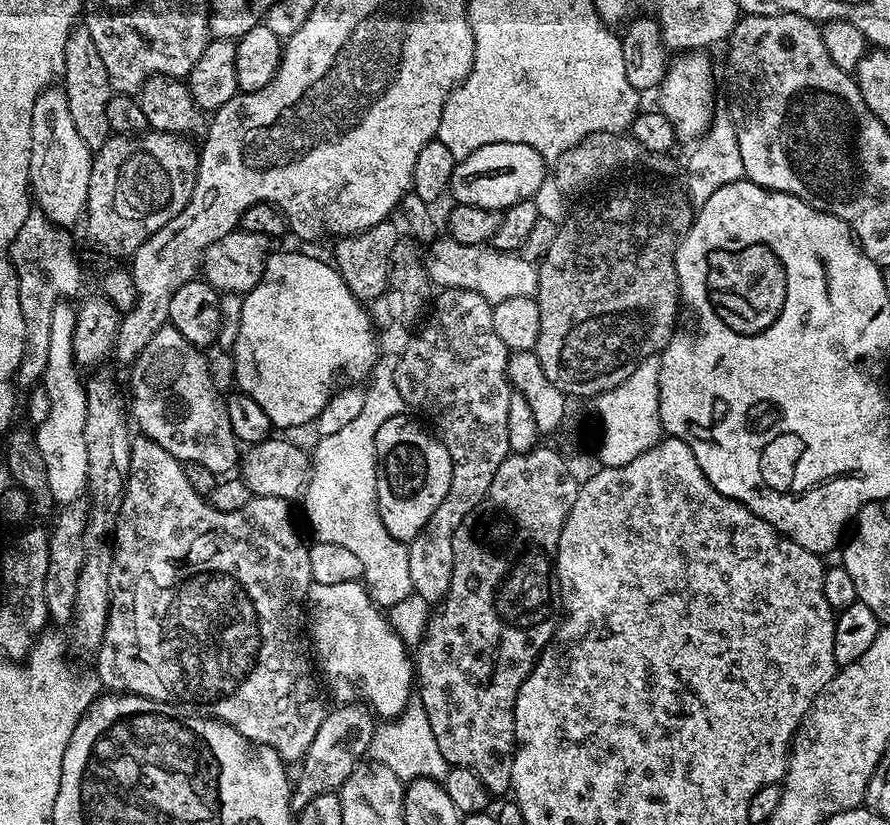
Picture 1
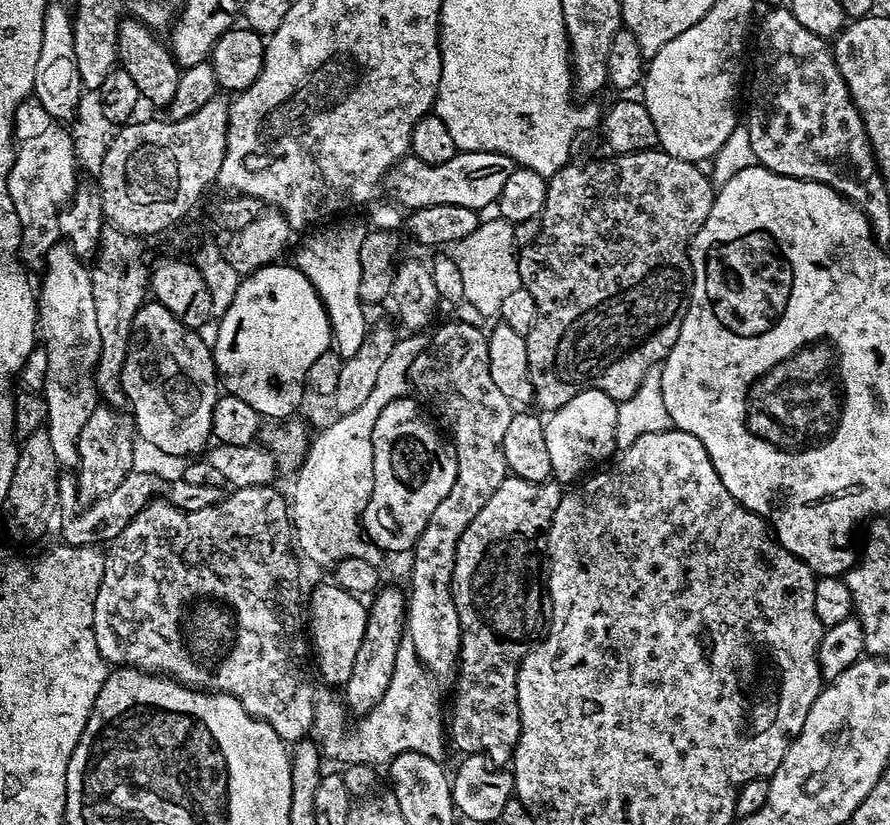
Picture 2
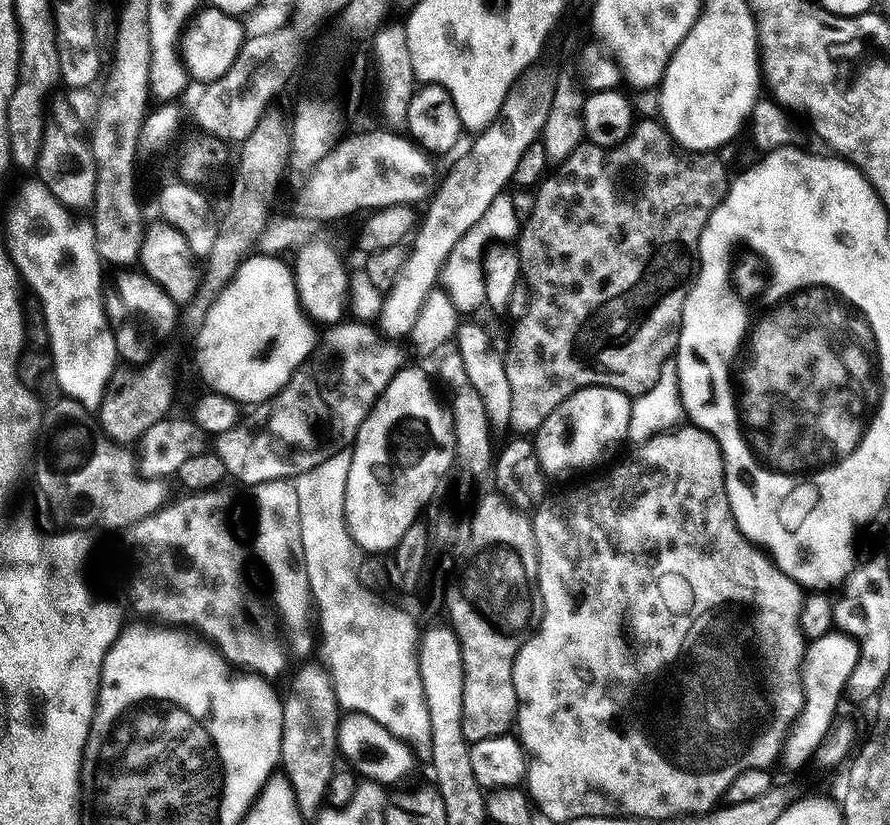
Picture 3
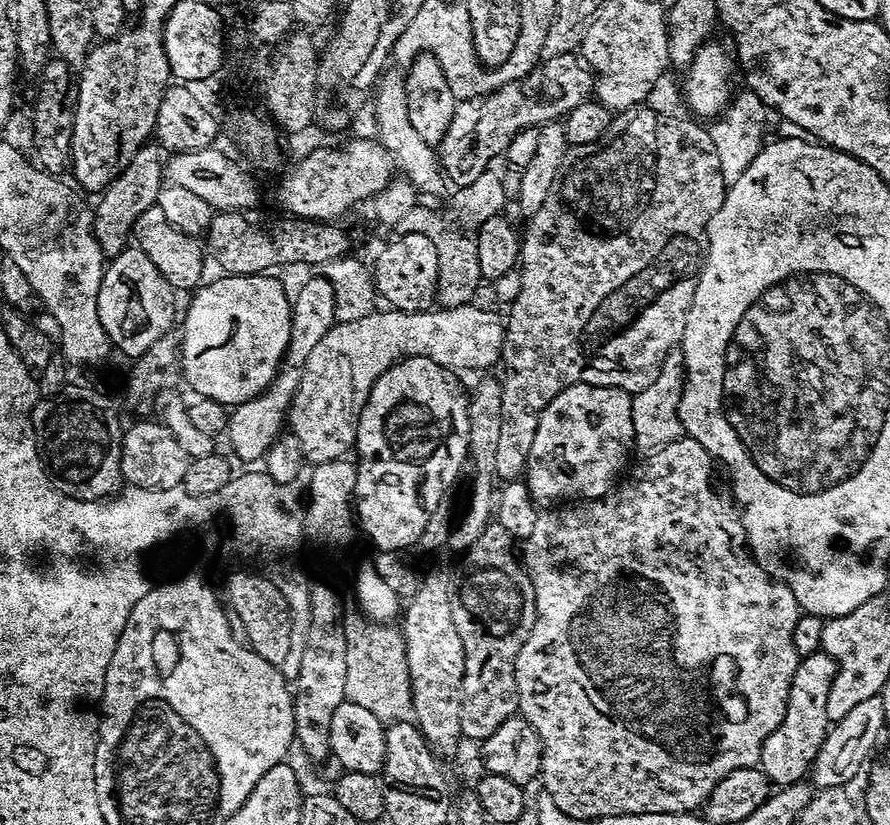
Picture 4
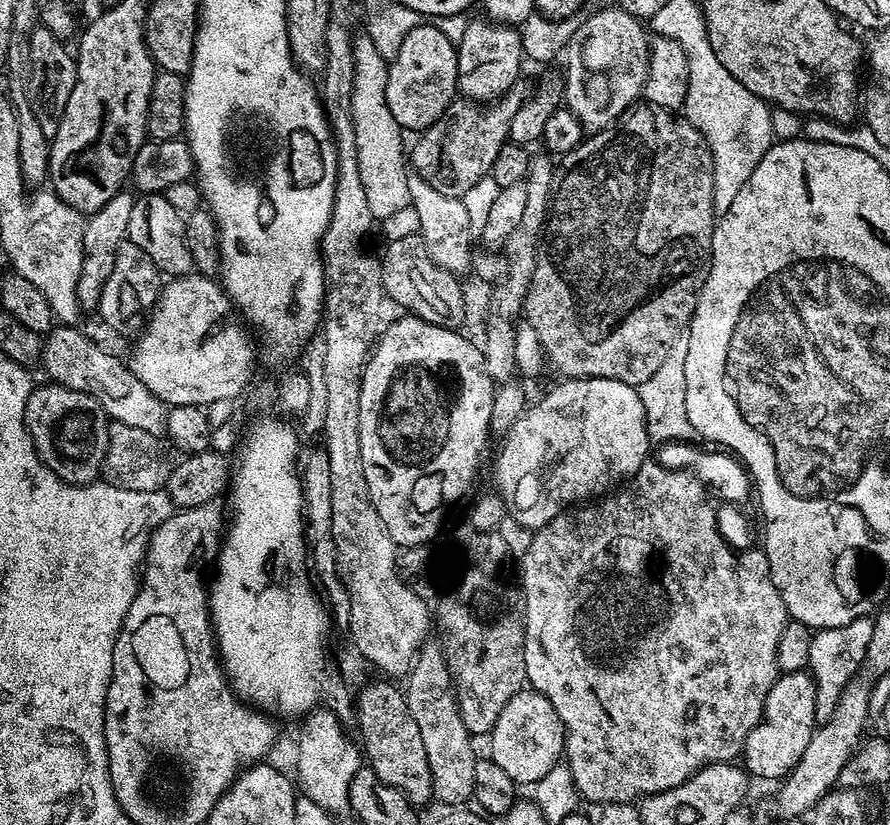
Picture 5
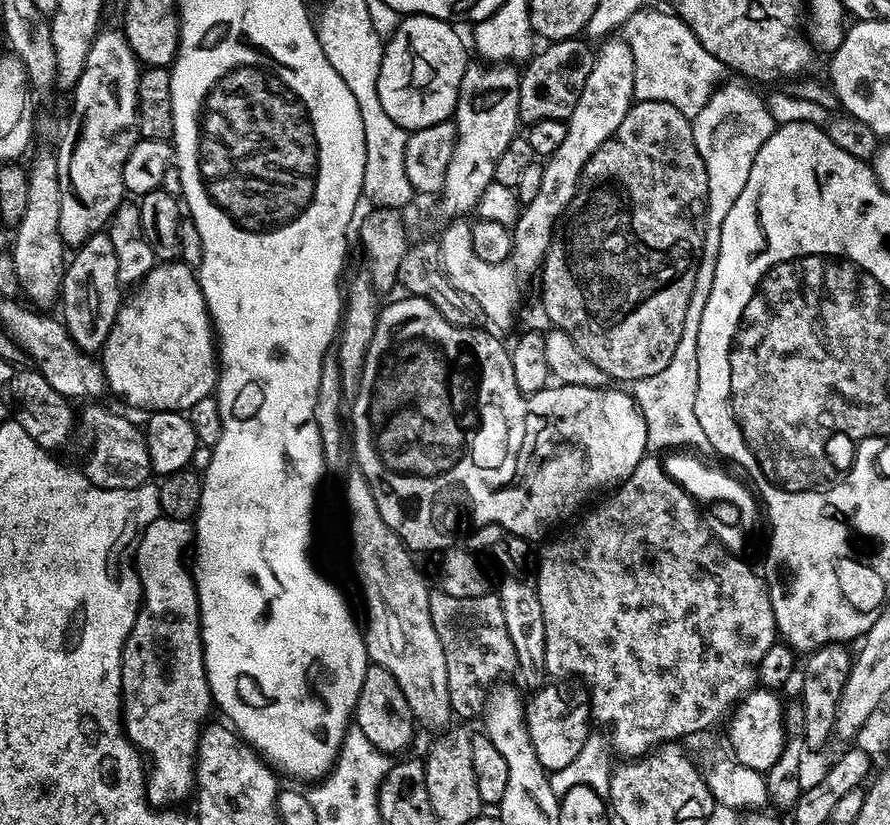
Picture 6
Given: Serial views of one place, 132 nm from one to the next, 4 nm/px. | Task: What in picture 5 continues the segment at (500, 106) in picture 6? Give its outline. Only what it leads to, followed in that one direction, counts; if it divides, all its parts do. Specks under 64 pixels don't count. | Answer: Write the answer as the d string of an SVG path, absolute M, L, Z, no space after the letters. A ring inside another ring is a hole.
M487 18L469 19L456 44L458 92L473 102L491 102L507 94L521 79L520 60L525 59L524 42L515 27L498 24Z

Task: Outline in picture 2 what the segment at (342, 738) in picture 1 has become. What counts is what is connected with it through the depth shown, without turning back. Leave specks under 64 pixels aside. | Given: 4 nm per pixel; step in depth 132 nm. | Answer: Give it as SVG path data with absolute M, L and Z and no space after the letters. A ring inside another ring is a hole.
M383 587L375 595L374 604L369 607L367 628L364 631L362 646L355 656L351 676L344 685L344 696L348 699L347 711L367 714L382 698L386 686L395 676L396 652L401 638L404 636L407 599L403 591Z

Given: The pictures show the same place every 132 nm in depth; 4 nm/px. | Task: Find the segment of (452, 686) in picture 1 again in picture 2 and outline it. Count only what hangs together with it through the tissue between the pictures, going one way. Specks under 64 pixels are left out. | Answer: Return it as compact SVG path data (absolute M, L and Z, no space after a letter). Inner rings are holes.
M482 636L476 642L468 642L466 650L460 650L460 662L454 677L456 701L452 704L452 726L450 722L450 740L456 743L460 754L487 756L497 766L511 761L520 740L516 675L523 658L519 647L493 636Z

